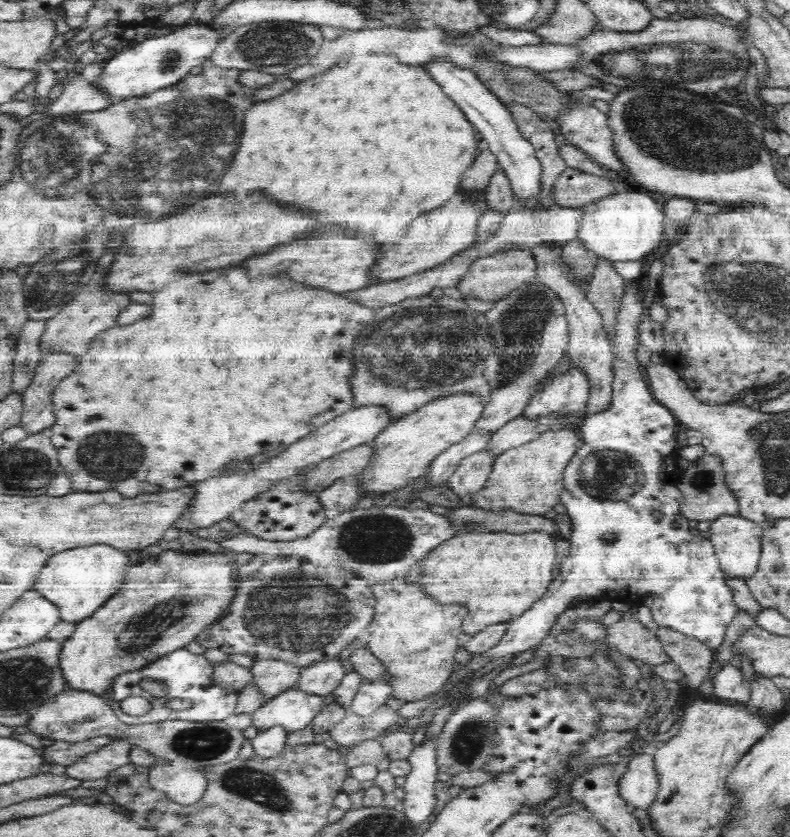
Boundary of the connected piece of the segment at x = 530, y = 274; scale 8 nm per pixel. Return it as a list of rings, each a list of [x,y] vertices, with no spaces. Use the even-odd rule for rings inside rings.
[[[507,250],[477,258],[470,263],[468,270],[455,283],[462,298],[490,300],[494,303],[510,296],[522,286],[531,285],[537,279],[537,266],[529,250]]]

